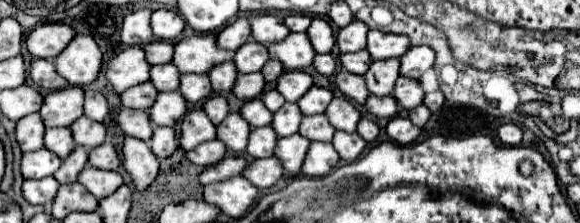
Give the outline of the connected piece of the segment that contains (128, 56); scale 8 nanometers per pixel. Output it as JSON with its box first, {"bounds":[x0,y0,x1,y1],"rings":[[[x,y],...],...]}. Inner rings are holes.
{"bounds":[105,47,149,93],"rings":[[[127,47],[115,55],[105,71],[107,81],[113,85],[115,93],[145,83],[149,79],[149,63],[145,63],[145,51],[141,47]]]}

